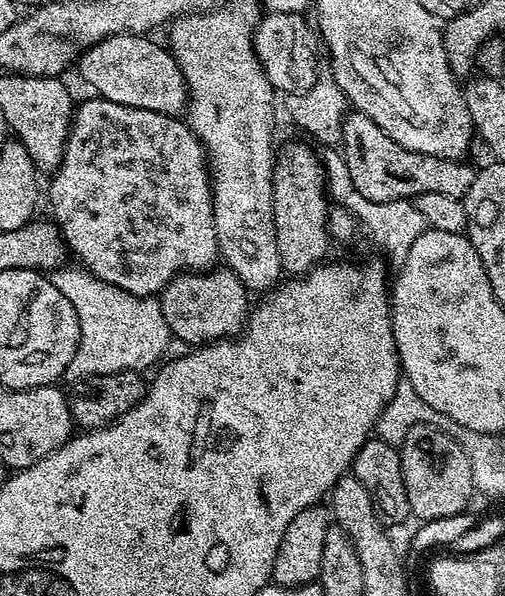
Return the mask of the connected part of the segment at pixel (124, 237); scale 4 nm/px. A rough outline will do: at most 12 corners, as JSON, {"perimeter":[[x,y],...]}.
{"perimeter":[[79,101],[49,182],[85,269],[136,297],[219,261],[181,117]]}

